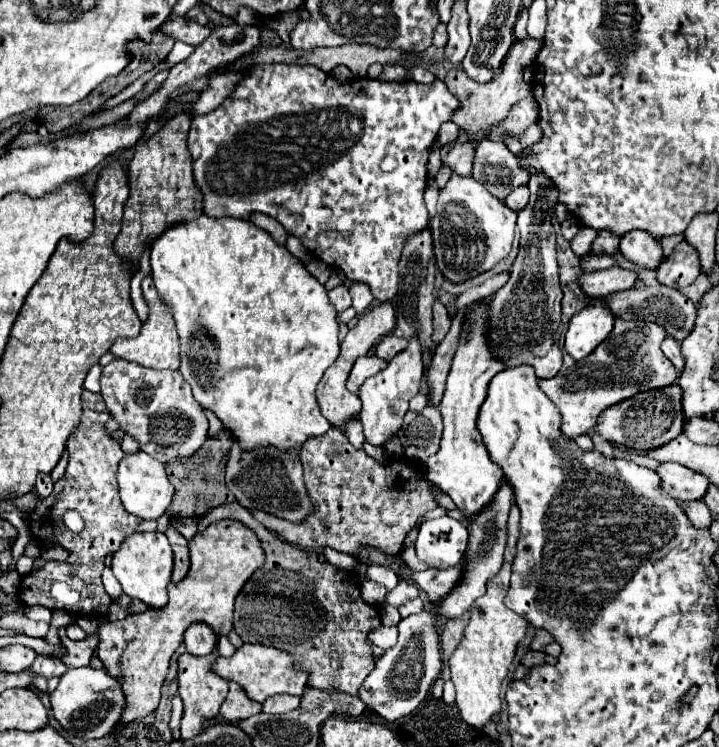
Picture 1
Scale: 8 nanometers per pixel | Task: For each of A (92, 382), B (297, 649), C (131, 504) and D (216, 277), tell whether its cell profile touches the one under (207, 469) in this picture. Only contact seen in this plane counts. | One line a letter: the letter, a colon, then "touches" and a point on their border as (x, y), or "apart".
A: apart
B: touches (215, 506)
C: touches (172, 486)
D: touches (230, 431)

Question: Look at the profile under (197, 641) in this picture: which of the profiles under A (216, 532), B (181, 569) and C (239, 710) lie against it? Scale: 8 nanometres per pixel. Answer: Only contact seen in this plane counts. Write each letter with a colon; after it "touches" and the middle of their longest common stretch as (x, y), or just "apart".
A: touches (202, 622)
B: apart
C: apart

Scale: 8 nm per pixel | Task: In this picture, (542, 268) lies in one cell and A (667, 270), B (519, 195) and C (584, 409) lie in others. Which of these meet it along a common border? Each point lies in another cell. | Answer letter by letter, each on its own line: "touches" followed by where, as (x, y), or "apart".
A: apart
B: touches (528, 199)
C: touches (550, 377)

